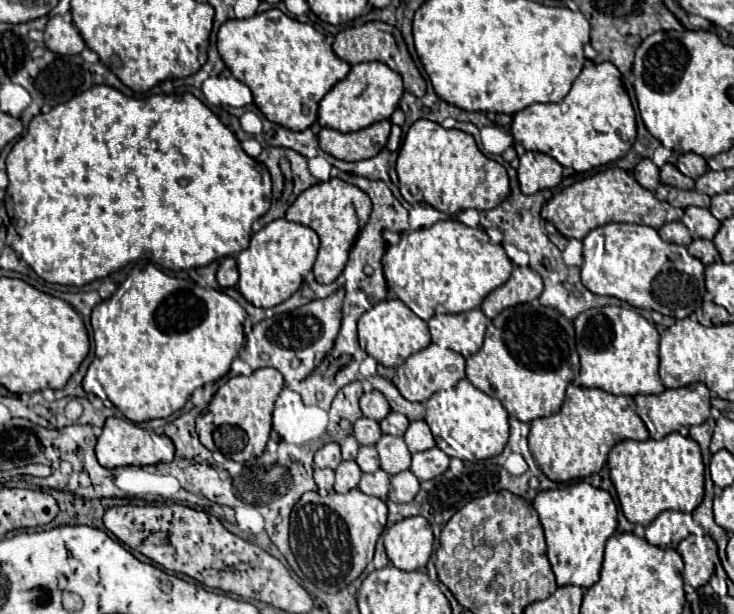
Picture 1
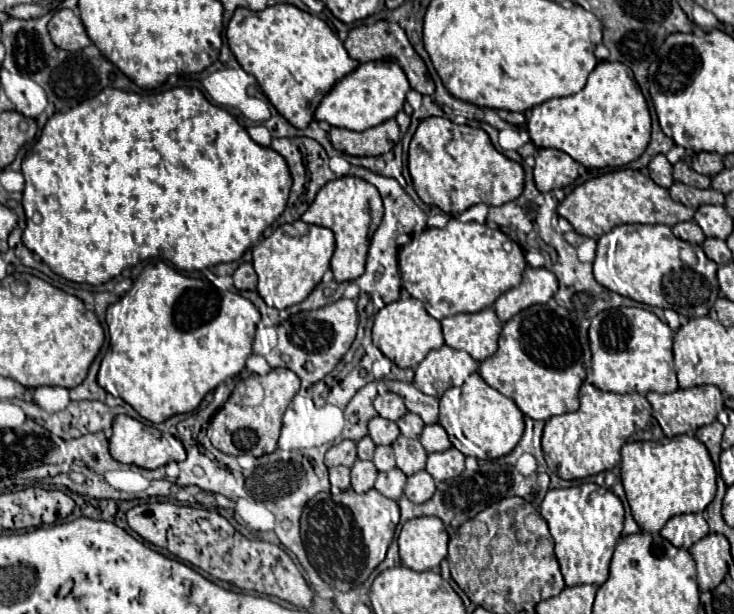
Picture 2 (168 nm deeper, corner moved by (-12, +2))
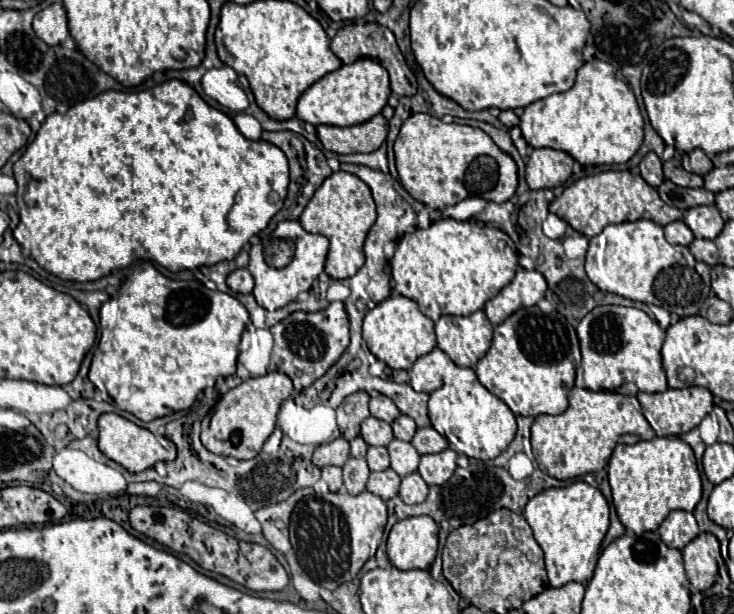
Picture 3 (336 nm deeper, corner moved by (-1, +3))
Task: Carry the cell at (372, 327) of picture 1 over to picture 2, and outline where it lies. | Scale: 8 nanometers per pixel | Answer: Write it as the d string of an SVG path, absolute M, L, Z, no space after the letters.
M414 297L398 299L398 301L386 305L384 309L380 309L378 315L374 317L372 339L374 339L374 345L392 363L396 363L402 369L406 369L406 367L416 369L420 365L420 361L428 355L428 351L440 349L444 345L440 321L434 319L434 317L430 317L428 311L424 309L424 303L422 301L416 301Z

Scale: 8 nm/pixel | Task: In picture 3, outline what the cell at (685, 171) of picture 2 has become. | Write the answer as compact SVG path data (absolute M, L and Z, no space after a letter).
M673 160L669 162L663 162L663 172L665 172L665 178L671 180L673 184L677 186L689 186L689 188L699 188L703 186L703 178L699 174L693 174L693 172L685 172L681 166L677 166Z

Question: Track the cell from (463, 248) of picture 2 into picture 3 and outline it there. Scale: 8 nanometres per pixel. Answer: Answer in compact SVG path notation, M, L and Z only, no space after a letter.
M441 218L427 230L415 228L407 232L395 248L391 258L395 288L415 300L419 310L431 320L439 320L443 314L467 316L481 310L515 276L517 252L509 236L500 229L477 223L480 222L474 219L459 222Z

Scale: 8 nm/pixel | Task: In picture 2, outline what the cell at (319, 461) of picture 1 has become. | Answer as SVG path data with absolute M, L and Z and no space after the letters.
M342 441L338 445L332 445L326 451L326 467L338 467L338 465L346 465L352 467L356 461L356 443L354 441Z

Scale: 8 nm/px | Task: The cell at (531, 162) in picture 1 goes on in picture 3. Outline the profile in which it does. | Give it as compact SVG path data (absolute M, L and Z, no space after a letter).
M537 148L527 160L527 184L533 190L561 186L573 168L573 158L567 152L553 148Z

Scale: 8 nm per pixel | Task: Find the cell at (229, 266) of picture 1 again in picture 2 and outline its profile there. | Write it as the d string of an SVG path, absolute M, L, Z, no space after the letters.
M242 263L236 271L234 271L234 287L244 291L244 289L256 289L256 283L258 283L258 277L256 277L256 271L252 267L252 263Z

